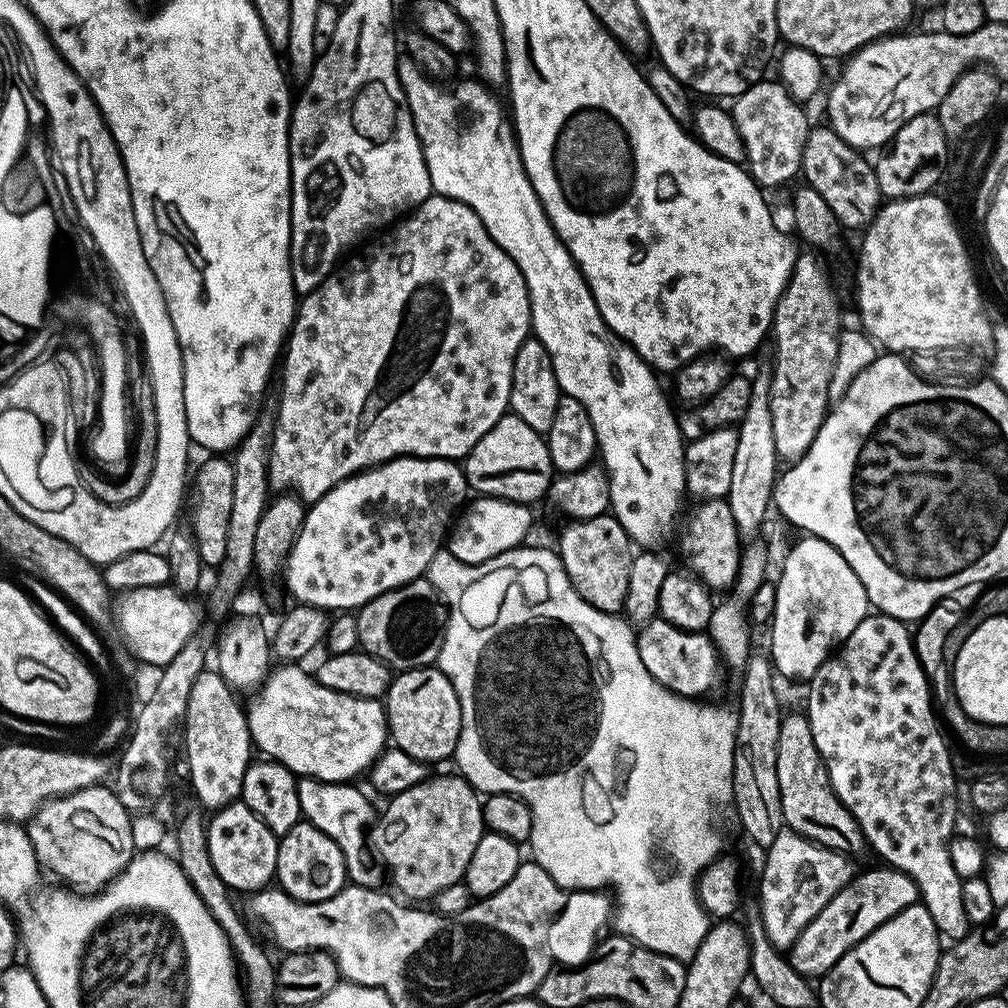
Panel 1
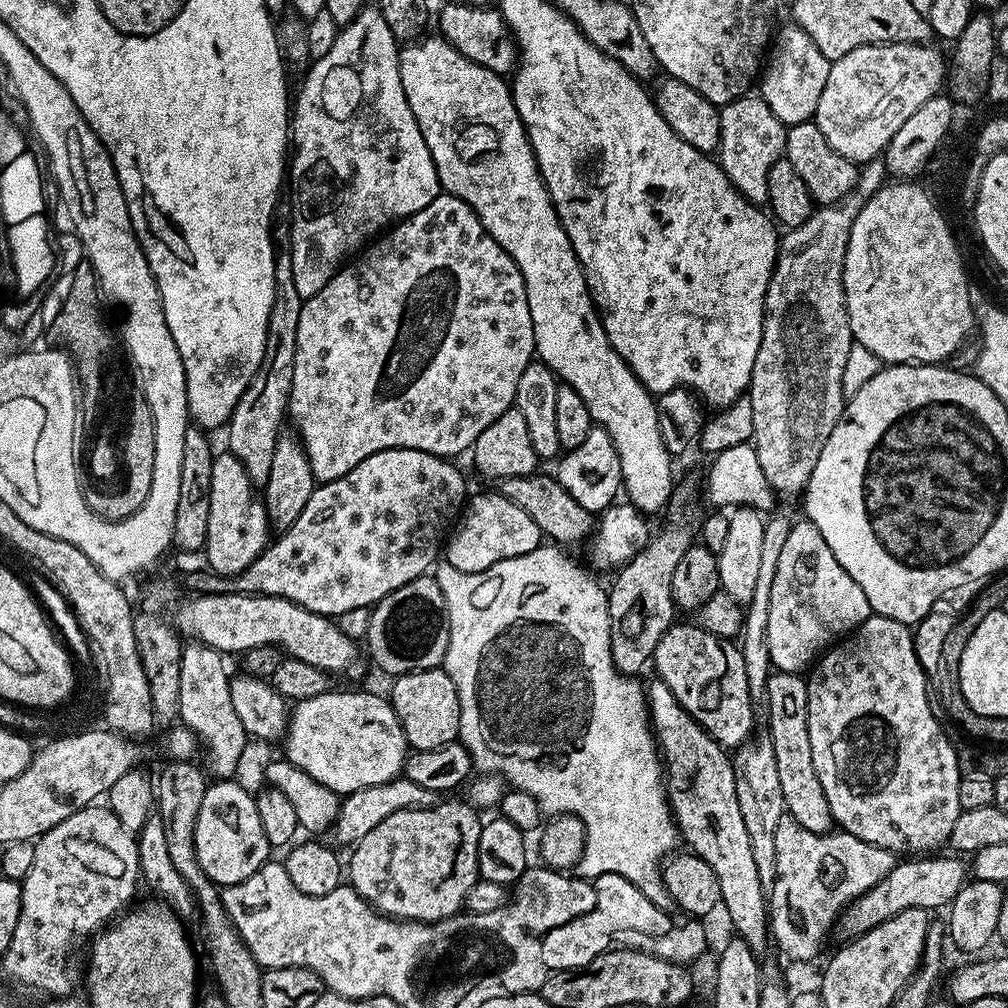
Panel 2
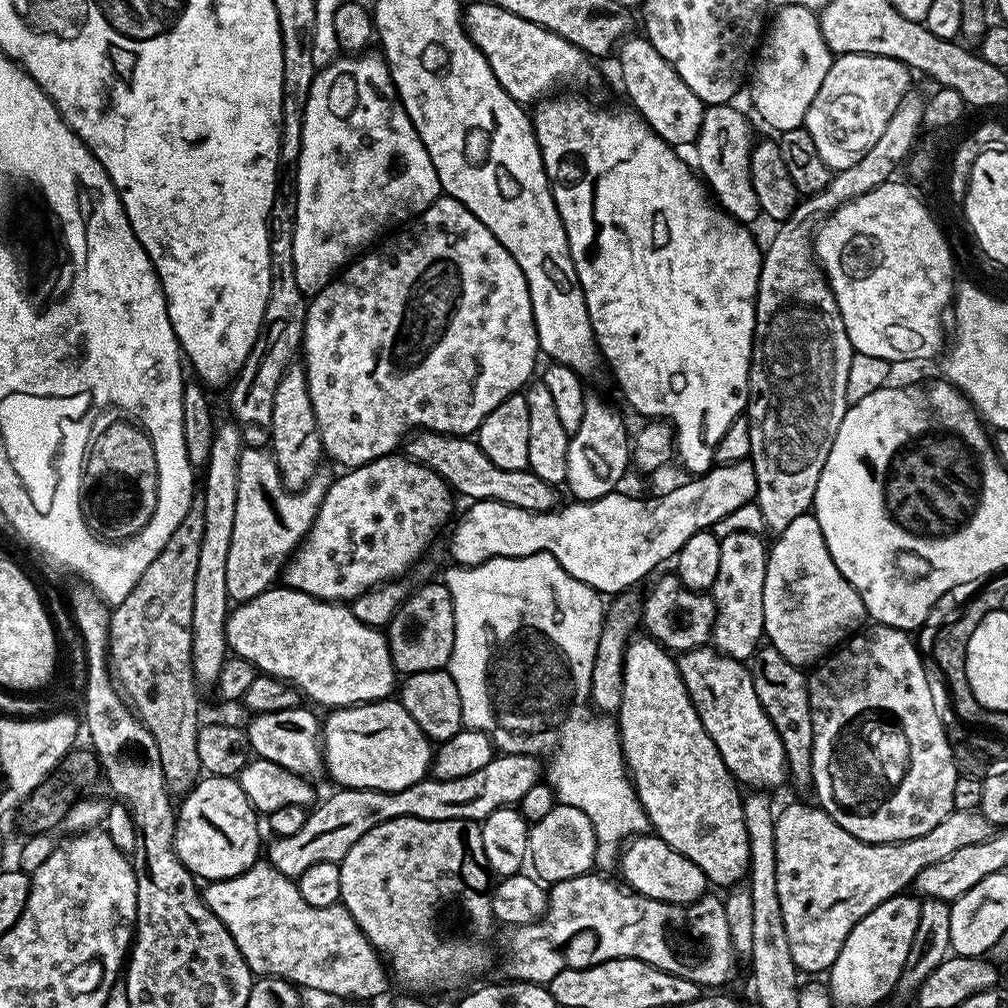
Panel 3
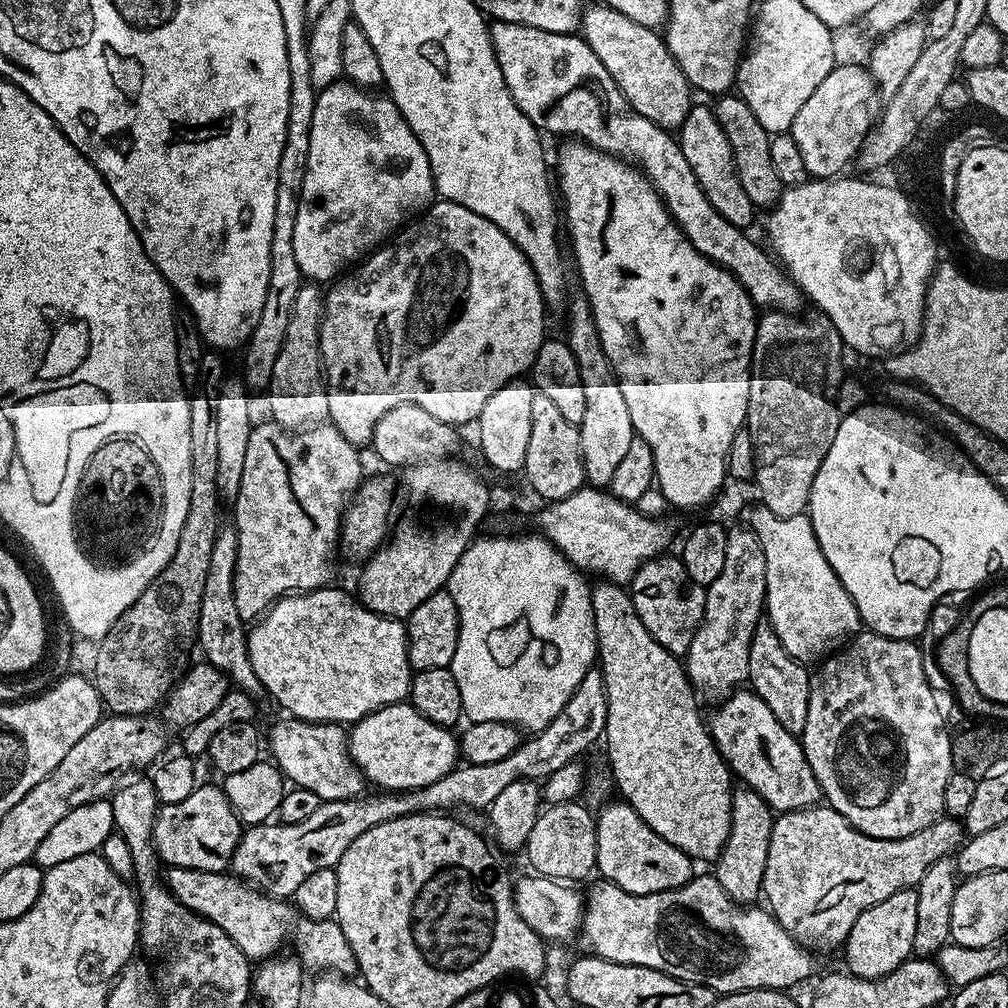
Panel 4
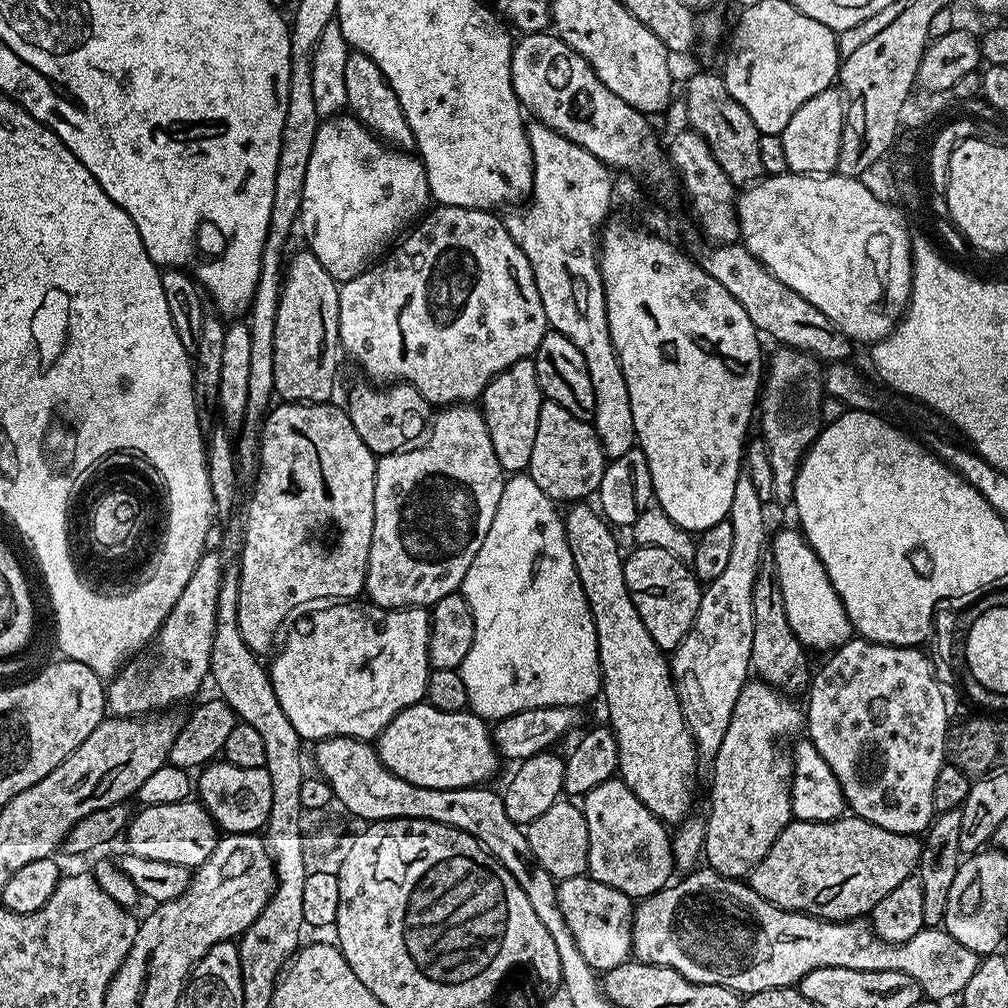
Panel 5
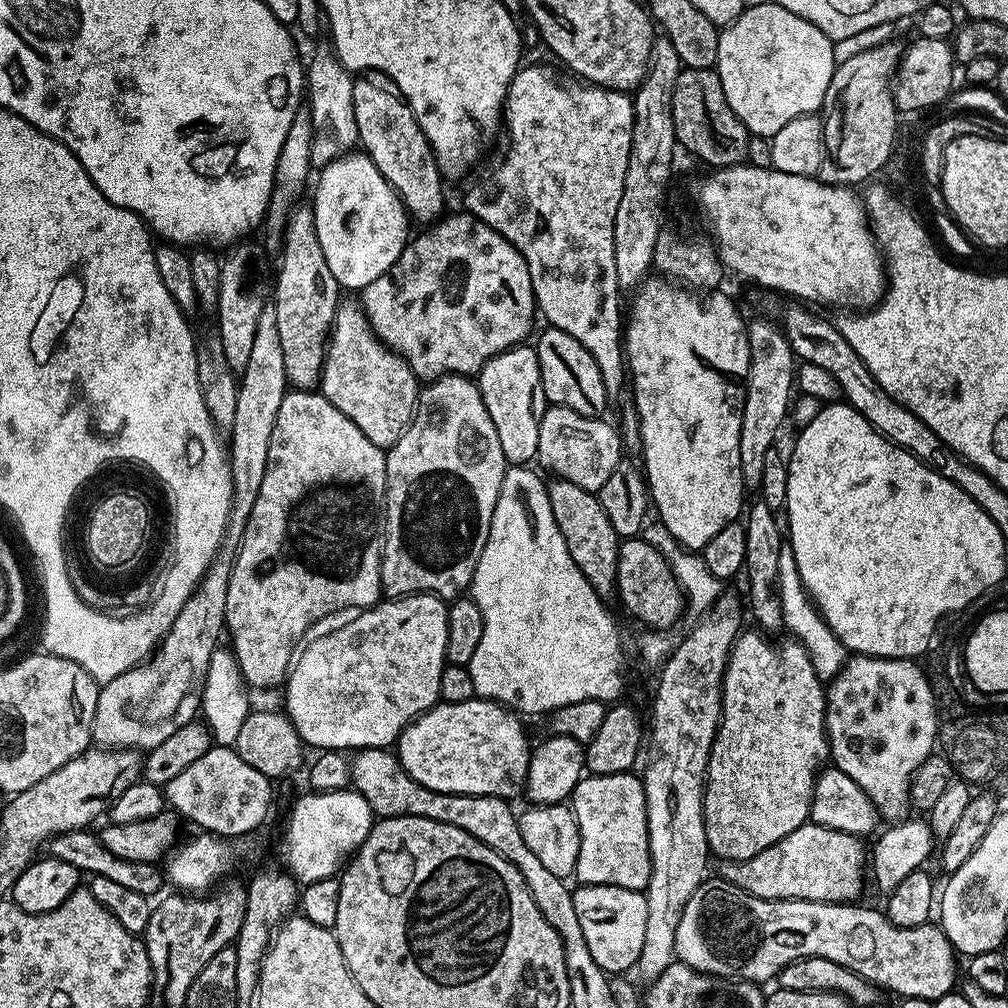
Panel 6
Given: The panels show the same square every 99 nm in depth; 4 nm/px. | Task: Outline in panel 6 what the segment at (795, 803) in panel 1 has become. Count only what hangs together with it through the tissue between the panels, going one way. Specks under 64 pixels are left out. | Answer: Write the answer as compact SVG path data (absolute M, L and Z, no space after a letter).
M757 499L755 503L756 505L753 508L751 505L747 509L746 519L743 521L746 530L746 558L744 559L743 575L748 576L748 600L746 596L746 604L747 607L748 604L752 607L752 616L756 619L755 627L765 634L773 634L772 632L781 631L784 628L782 594L778 591L778 550L785 544L786 540L782 535L781 521L780 524L776 521L778 519L777 513L772 512L770 506L766 506L766 502L762 499Z

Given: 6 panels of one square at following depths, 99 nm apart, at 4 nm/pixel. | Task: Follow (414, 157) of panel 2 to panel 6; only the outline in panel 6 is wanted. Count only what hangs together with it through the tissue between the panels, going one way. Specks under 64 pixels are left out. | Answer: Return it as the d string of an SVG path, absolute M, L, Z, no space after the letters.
M353 150L340 156L323 165L319 172L314 180L316 193L312 196L310 207L326 266L330 266L330 274L334 274L341 289L362 290L370 286L374 278L382 278L382 274L398 262L398 254L402 254L408 245L408 211L390 182L382 178L382 170L374 166L363 150Z

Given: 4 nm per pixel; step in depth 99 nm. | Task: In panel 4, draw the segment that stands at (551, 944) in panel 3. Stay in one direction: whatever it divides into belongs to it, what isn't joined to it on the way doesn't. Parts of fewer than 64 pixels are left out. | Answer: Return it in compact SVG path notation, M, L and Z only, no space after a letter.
M693 875L691 880L687 880L681 888L675 888L669 892L655 892L654 894L630 894L626 890L622 890L616 884L611 884L609 880L601 879L600 884L596 884L589 890L588 896L584 900L584 918L580 921L579 939L584 939L584 944L589 953L593 956L601 956L604 960L610 962L618 962L619 964L637 964L638 966L646 966L658 970L667 976L673 976L679 980L683 980L685 984L701 984L707 988L712 988L718 994L727 994L729 992L745 992L751 988L779 988L781 990L792 990L799 980L804 980L812 972L812 956L803 944L796 941L795 936L791 936L787 930L776 920L771 911L765 910L760 906L745 906L735 904L726 894L726 890L722 890L722 886L716 881L715 875L700 876Z

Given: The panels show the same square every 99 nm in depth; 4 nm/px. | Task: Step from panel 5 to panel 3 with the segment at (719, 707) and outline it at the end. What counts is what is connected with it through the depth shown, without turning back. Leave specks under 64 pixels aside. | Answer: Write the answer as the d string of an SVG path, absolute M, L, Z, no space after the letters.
M732 530L721 539L718 578L710 590L716 604L716 621L711 643L721 656L735 660L751 661L756 649L765 639L763 622L763 587L766 581L769 549L757 533L747 530Z

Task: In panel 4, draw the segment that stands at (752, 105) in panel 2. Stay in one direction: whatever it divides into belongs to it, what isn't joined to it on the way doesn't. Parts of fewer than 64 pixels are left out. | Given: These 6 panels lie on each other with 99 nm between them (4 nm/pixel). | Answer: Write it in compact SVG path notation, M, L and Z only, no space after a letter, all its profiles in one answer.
M700 102L693 103L686 118L678 129L678 139L682 154L686 154L686 162L690 162L690 170L694 170L694 178L698 178L698 186L710 198L710 206L726 218L736 228L751 229L752 219L758 215L757 209L746 198L746 190L742 190L742 182L736 173L736 163L728 136L722 130L715 111Z

